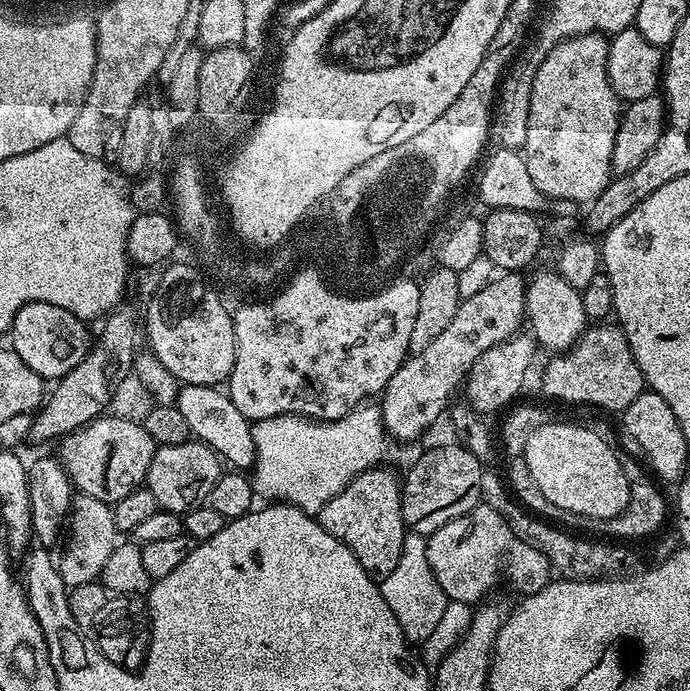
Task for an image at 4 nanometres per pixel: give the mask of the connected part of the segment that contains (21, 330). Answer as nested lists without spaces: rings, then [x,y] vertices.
[[[30,302],[22,306],[18,314],[14,314],[14,322],[10,329],[10,337],[12,336],[10,347],[18,354],[18,358],[22,358],[22,362],[26,362],[26,366],[30,366],[30,370],[34,370],[34,374],[38,374],[45,382],[55,382],[70,374],[70,370],[74,370],[74,366],[78,366],[82,358],[86,358],[90,347],[88,328],[89,325],[85,321],[70,314],[70,310],[62,310],[62,306],[54,306],[50,302]]]

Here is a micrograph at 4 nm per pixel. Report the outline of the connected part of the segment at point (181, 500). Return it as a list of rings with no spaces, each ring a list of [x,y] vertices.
[[[190,438],[178,446],[157,447],[154,458],[150,462],[146,486],[150,494],[154,494],[157,509],[166,512],[185,513],[199,508],[205,503],[214,490],[214,482],[218,482],[222,471],[222,461],[209,444]]]

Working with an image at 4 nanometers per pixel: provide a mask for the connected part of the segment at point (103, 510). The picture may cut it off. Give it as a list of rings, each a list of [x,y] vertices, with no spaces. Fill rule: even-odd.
[[[77,495],[72,501],[72,510],[66,521],[67,528],[68,541],[64,544],[64,553],[58,556],[61,585],[71,590],[78,586],[97,583],[110,554],[114,554],[116,545],[122,540],[122,533],[114,522],[112,505],[98,498]]]

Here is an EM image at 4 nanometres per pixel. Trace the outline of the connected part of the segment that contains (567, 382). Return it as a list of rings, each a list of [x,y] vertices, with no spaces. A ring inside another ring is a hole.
[[[600,322],[585,328],[574,347],[551,359],[544,368],[544,392],[568,404],[593,404],[620,414],[646,391],[644,375],[638,370],[638,362],[634,362],[626,334],[615,323]]]

